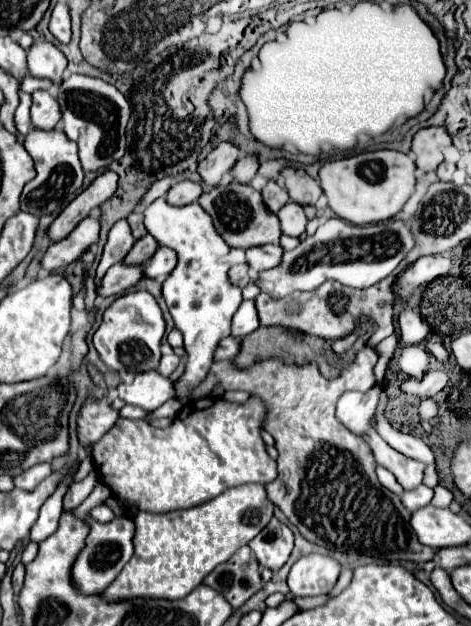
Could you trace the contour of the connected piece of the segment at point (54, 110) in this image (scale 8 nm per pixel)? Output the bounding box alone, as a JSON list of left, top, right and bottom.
[32,90,60,128]

